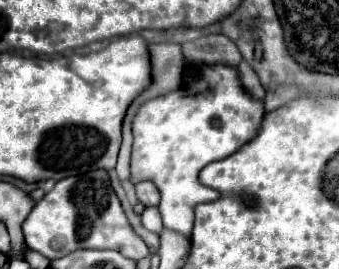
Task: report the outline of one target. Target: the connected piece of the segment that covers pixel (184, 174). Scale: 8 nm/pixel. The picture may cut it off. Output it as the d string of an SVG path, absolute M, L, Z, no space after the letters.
M183 59L185 69L193 77L189 83L181 85L175 91L169 91L161 97L145 101L133 117L133 155L131 155L131 181L145 181L151 179L161 191L161 217L163 225L183 237L191 237L193 231L193 207L203 201L217 199L213 189L199 185L197 175L199 171L217 159L225 159L231 153L239 151L245 143L249 143L263 123L265 107L263 101L253 99L247 89L243 91L243 83L235 65L217 65L217 63L195 63Z

